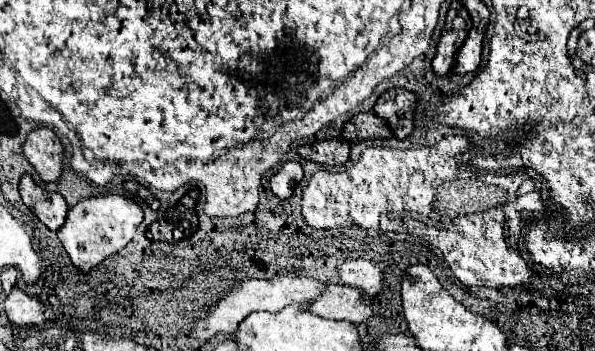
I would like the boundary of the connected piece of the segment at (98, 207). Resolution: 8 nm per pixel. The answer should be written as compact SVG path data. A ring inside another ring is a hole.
M119 194L91 196L91 198L79 200L73 208L69 208L65 226L61 230L57 230L57 236L63 244L63 248L67 250L71 262L79 270L89 272L101 260L109 258L117 250L125 248L131 242L131 238L141 222L143 222L143 210L137 202L133 202L125 196L119 196Z

